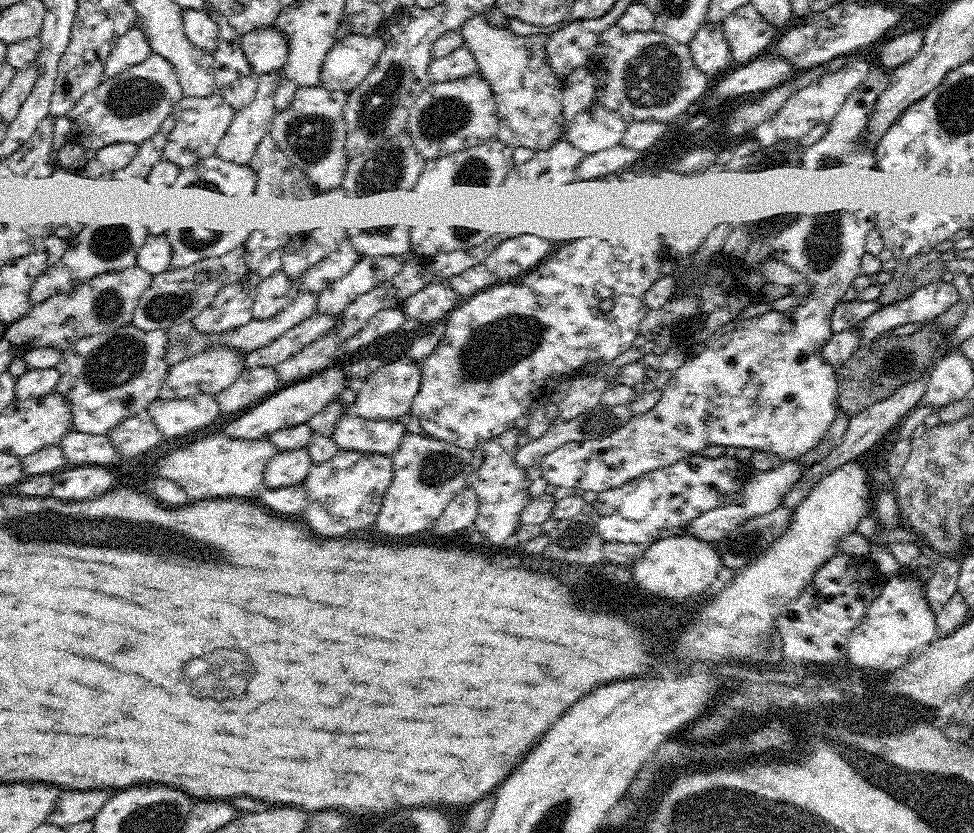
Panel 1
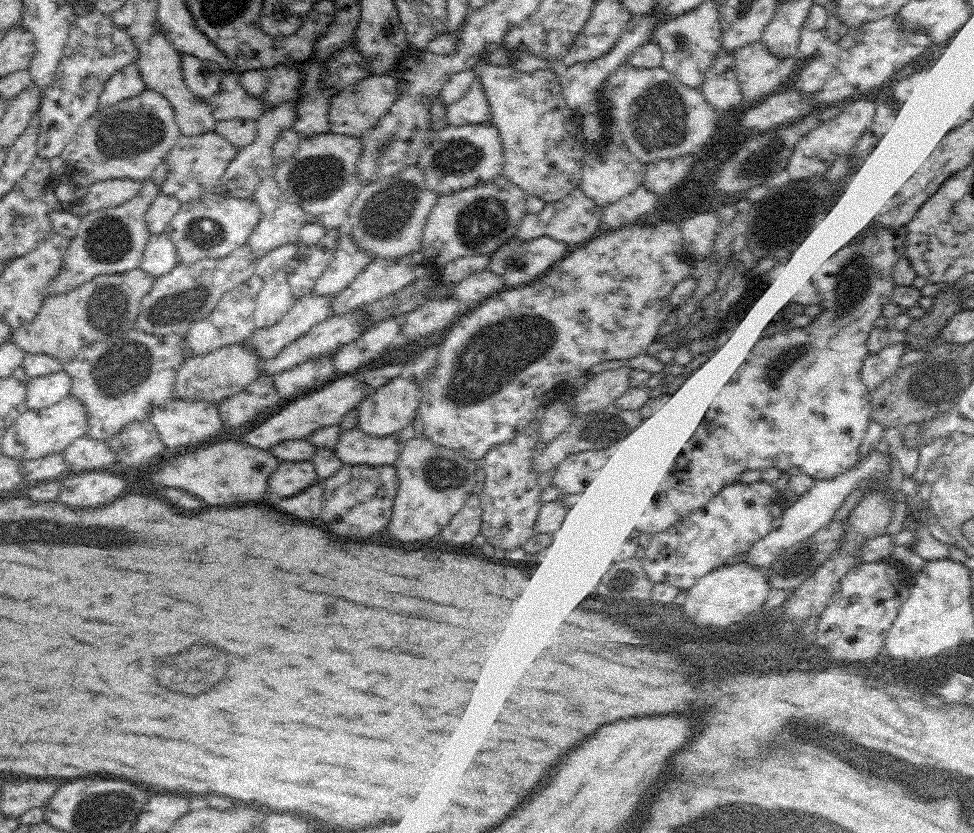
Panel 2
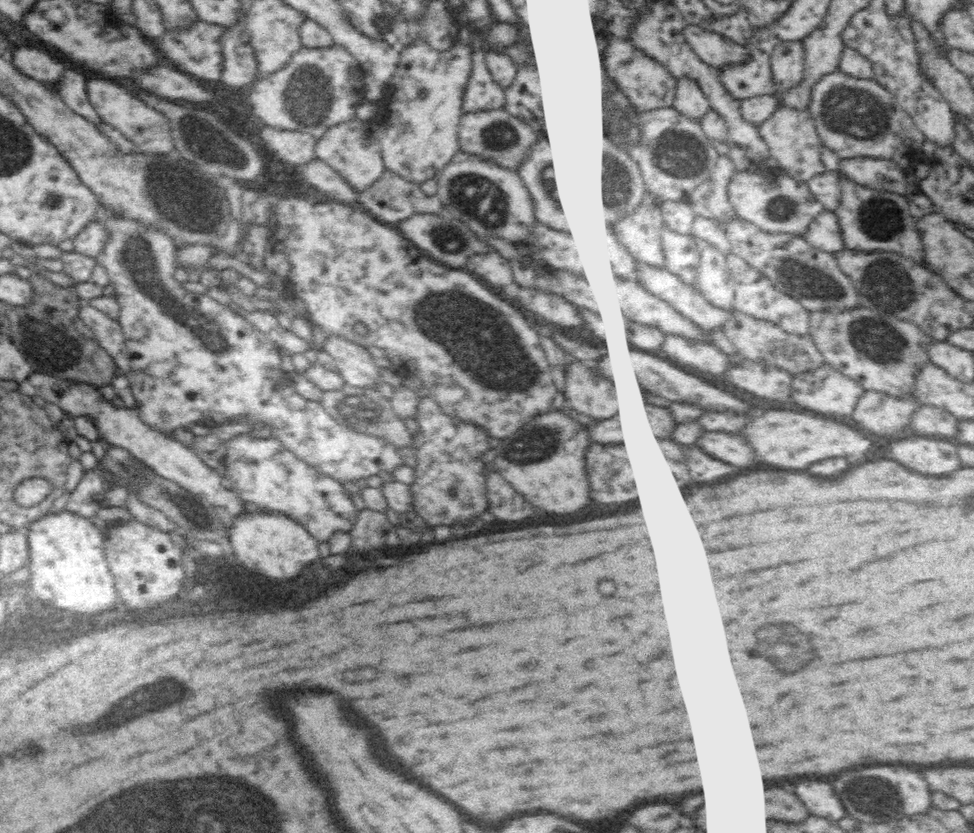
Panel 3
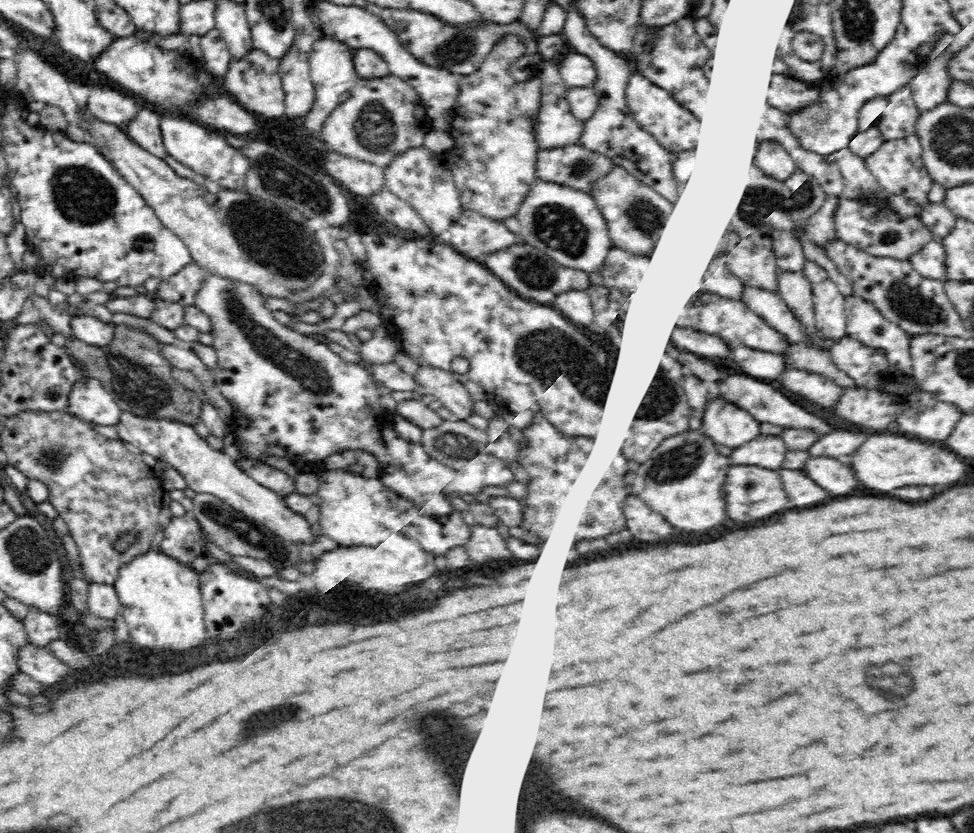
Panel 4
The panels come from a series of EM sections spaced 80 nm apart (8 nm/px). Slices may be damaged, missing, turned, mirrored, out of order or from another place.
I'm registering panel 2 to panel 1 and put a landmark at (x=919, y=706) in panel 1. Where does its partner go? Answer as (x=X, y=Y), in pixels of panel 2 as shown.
(x=923, y=700)

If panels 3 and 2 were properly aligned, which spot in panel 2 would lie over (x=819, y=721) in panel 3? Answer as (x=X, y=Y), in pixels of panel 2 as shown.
(x=151, y=740)

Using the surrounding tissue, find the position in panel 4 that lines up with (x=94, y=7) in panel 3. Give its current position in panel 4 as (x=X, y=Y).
(x=170, y=50)

